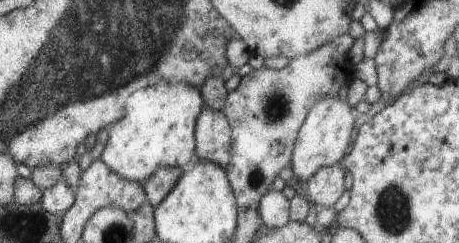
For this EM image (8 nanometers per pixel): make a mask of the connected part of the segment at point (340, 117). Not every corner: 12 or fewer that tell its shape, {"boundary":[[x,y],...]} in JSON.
{"boundary":[[320,99],[299,128],[290,166],[305,183],[341,164],[356,114]]}

